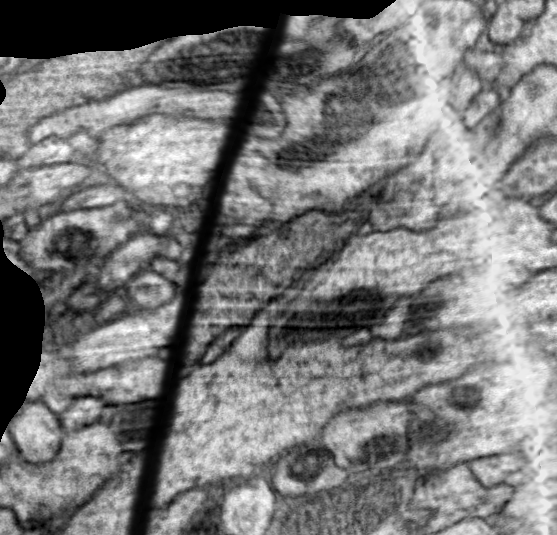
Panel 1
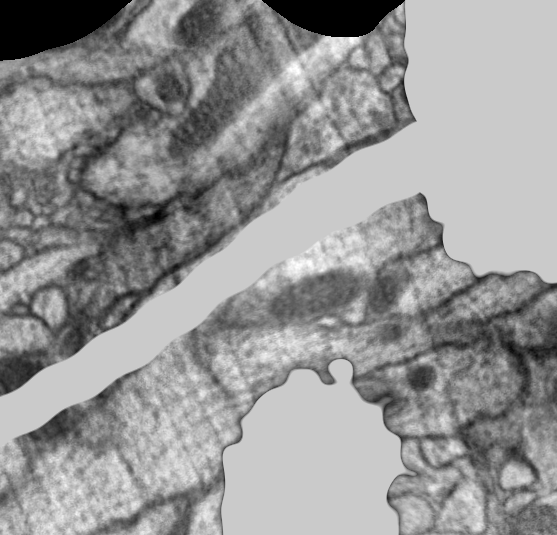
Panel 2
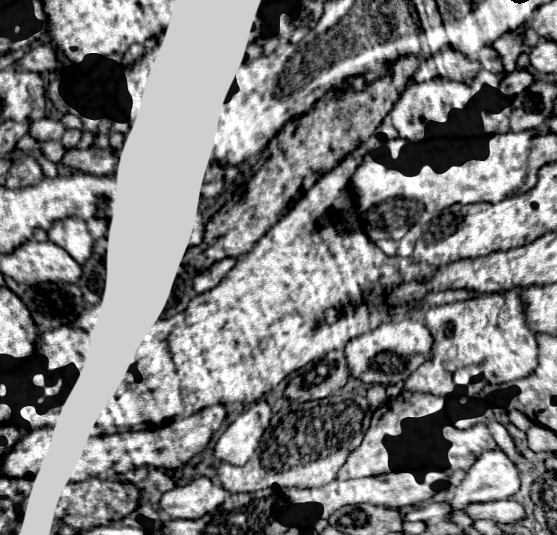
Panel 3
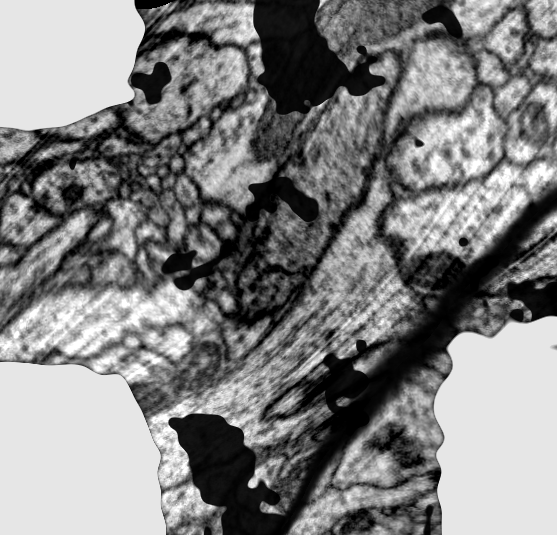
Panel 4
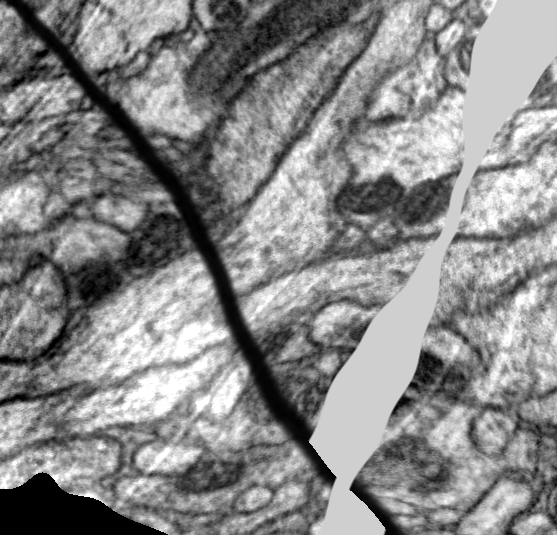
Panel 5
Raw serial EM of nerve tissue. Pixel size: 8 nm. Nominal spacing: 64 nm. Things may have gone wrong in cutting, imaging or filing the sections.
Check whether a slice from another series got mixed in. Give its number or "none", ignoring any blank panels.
none

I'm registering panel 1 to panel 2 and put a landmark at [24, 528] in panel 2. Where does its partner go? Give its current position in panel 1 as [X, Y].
[114, 529]

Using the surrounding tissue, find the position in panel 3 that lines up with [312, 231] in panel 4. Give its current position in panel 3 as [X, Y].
[298, 179]

